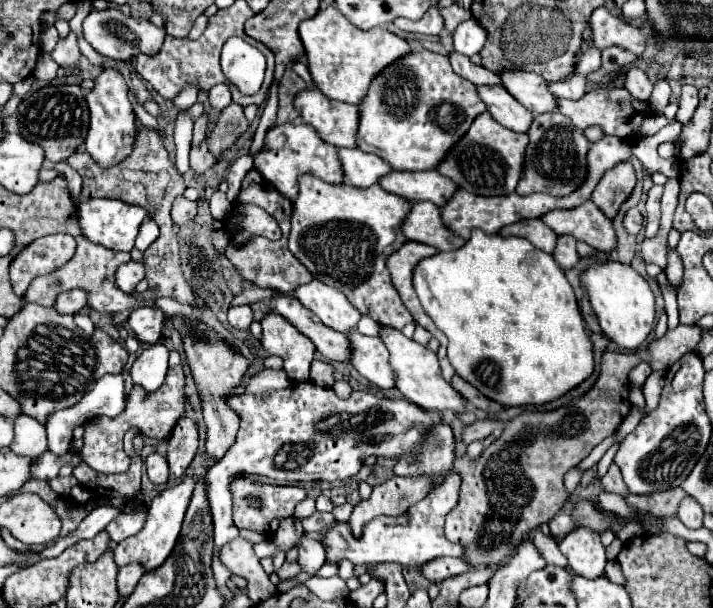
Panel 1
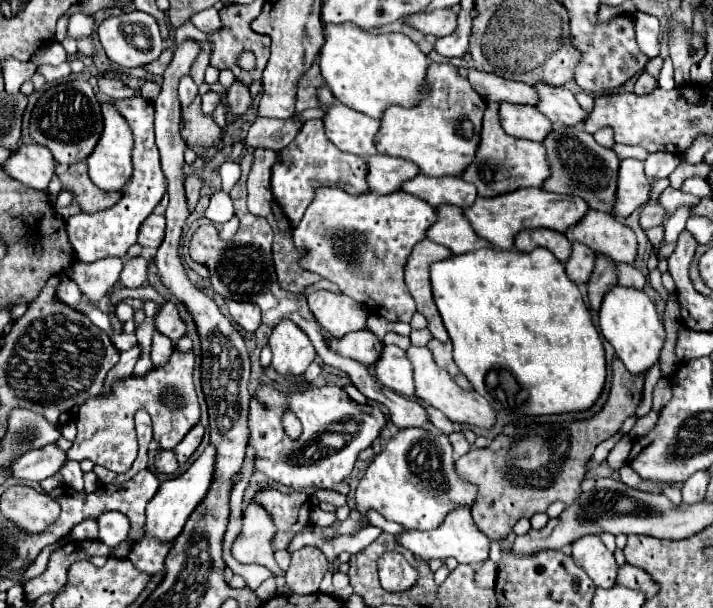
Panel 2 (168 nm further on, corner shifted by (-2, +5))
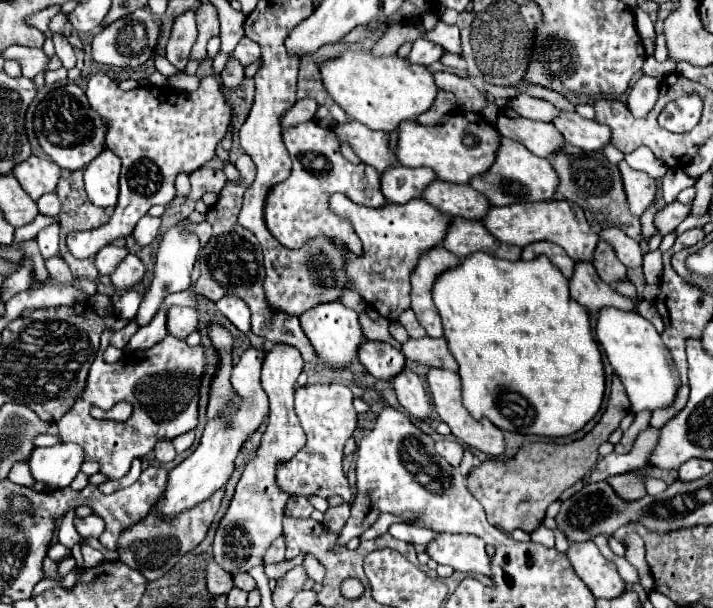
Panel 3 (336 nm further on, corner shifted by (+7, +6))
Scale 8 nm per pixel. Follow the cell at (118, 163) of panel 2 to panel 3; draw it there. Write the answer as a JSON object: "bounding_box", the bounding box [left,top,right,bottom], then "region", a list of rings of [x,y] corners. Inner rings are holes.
{"bounding_box":[83,150,121,208],"region":[[[111,150],[101,152],[87,168],[83,168],[85,188],[95,206],[115,208],[119,196],[119,170],[121,160]]]}

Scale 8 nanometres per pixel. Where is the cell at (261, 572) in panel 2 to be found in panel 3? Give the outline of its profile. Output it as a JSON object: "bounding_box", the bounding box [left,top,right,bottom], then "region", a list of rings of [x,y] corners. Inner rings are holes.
{"bounding_box":[265,554,305,580],"region":[[[300,554],[299,556],[293,558],[293,560],[285,560],[283,562],[279,562],[279,564],[273,564],[273,566],[265,566],[265,574],[267,574],[267,578],[273,578],[273,580],[279,580],[279,578],[283,578],[285,576],[285,572],[287,570],[291,570],[291,568],[295,568],[295,566],[299,566],[301,562],[303,562],[305,558],[304,554]]]}

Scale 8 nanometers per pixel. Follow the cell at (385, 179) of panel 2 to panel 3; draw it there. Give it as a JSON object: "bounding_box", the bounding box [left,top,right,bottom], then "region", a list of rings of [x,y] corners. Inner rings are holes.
{"bounding_box":[381,168,437,204],"region":[[[391,168],[391,172],[381,174],[381,188],[387,200],[395,204],[407,204],[409,200],[421,198],[423,190],[437,180],[431,168]]]}

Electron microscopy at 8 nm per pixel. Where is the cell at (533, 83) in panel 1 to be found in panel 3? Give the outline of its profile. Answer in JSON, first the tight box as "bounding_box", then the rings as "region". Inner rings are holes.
{"bounding_box":[553,112,611,152],"region":[[[561,112],[559,120],[553,124],[569,144],[583,148],[583,152],[601,152],[611,140],[611,130],[607,126],[595,120],[585,120],[575,112]]]}

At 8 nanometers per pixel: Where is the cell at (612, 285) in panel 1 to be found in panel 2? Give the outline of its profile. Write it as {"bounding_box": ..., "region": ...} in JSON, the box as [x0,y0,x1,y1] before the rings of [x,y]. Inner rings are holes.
{"bounding_box":[600,283,666,373],"region":[[[618,283],[612,285],[612,289],[608,289],[604,295],[600,309],[600,331],[610,341],[626,369],[632,373],[646,373],[654,365],[654,361],[660,357],[660,349],[666,337],[664,325],[650,297],[642,289],[622,287]]]}

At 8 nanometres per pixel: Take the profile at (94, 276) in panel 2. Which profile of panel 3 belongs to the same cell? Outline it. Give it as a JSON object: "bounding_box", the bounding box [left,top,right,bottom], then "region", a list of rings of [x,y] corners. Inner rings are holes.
{"bounding_box":[95,244,129,276],"region":[[[113,244],[105,246],[99,250],[99,254],[95,256],[95,264],[97,264],[97,270],[101,272],[101,276],[105,274],[111,274],[115,270],[115,266],[129,254],[129,250],[123,246],[123,248],[117,248]]]}

